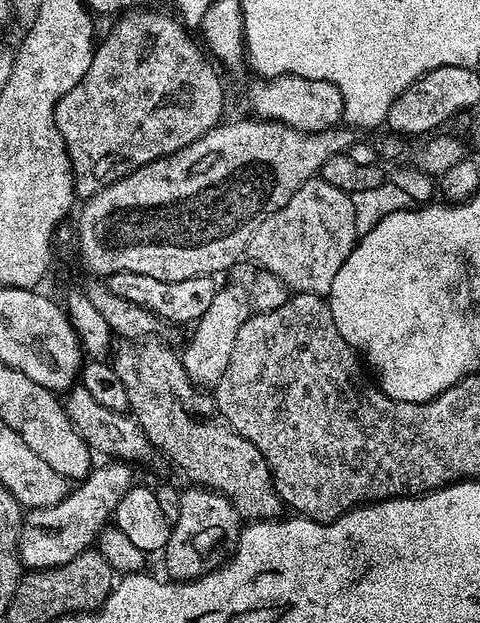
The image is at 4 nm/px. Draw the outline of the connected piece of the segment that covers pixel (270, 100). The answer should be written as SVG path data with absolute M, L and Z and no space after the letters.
M288 75L258 78L255 81L250 88L250 108L255 117L279 120L281 124L300 132L323 132L342 120L342 95L330 82Z

